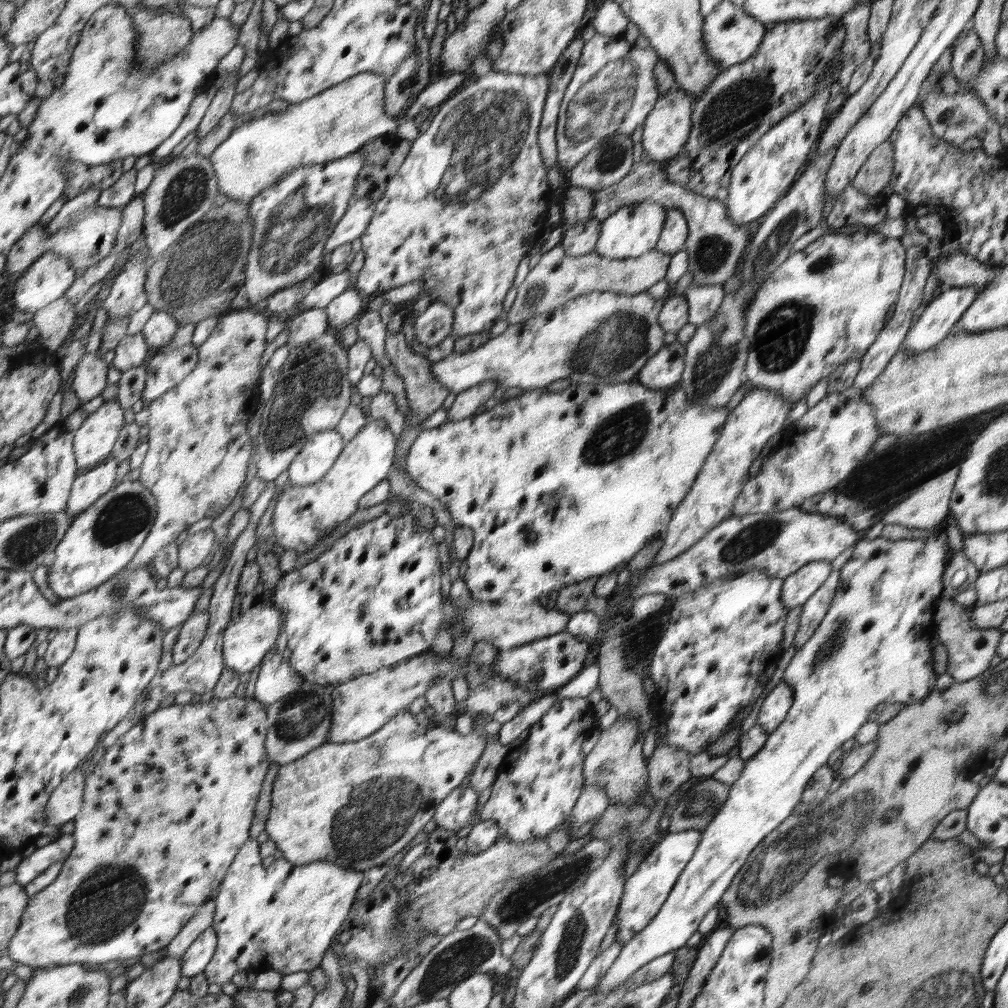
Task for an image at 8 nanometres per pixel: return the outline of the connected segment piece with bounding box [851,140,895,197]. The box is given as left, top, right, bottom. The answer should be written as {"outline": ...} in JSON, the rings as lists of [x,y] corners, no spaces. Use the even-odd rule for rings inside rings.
{"outline":[[[888,140],[879,144],[858,170],[851,186],[868,197],[880,195],[880,190],[891,182],[892,164],[895,164],[895,150],[892,150],[892,143]]]}

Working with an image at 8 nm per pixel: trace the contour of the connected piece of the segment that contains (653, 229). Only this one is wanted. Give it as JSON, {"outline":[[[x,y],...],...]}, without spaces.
{"outline":[[[652,200],[642,202],[630,208],[620,208],[614,215],[602,221],[600,237],[594,252],[604,258],[631,259],[638,258],[654,249],[658,238],[662,238],[663,228],[666,226],[667,212],[662,204]]]}

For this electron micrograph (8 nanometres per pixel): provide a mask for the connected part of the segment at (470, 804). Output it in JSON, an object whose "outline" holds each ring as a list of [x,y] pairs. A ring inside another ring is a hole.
{"outline":[[[457,787],[436,807],[435,822],[440,828],[459,831],[474,820],[479,794],[470,787]]]}

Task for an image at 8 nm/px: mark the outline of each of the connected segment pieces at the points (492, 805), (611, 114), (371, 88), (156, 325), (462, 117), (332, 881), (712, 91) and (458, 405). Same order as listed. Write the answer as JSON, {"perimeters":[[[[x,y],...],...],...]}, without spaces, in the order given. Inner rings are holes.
{"perimeters":[[[[564,698],[556,701],[551,710],[540,722],[536,722],[529,730],[518,751],[506,759],[502,764],[499,775],[492,784],[490,798],[480,812],[480,820],[495,820],[499,828],[499,838],[509,838],[511,842],[522,844],[525,840],[544,838],[554,832],[570,816],[575,808],[576,801],[583,793],[586,779],[582,772],[584,756],[580,754],[580,746],[584,738],[574,740],[580,732],[576,722],[584,720],[592,722],[590,702],[586,698]]],[[[596,33],[587,40],[579,66],[559,106],[558,130],[555,132],[559,168],[572,170],[601,138],[617,130],[622,135],[632,136],[660,96],[652,73],[658,61],[658,55],[651,46],[630,44],[623,36]]],[[[362,72],[312,99],[291,103],[281,113],[249,117],[211,156],[221,194],[250,204],[260,192],[271,188],[299,165],[324,165],[329,160],[354,153],[376,136],[390,133],[396,128],[396,122],[392,115],[384,112],[387,80],[383,74]]],[[[154,312],[142,331],[147,336],[148,344],[154,352],[168,346],[180,330],[181,324],[172,313]]],[[[491,70],[491,71],[489,71],[489,72],[488,72],[488,73],[487,73],[487,74],[486,74],[486,75],[483,75],[483,76],[480,76],[480,77],[476,77],[476,80],[475,80],[475,81],[473,81],[473,80],[468,80],[468,81],[466,81],[466,82],[465,82],[465,83],[464,83],[464,84],[463,84],[463,86],[462,86],[462,87],[461,87],[461,88],[460,88],[460,89],[459,89],[459,90],[458,90],[458,91],[457,91],[457,92],[456,92],[456,93],[453,93],[453,95],[452,95],[452,96],[450,96],[450,97],[449,97],[449,98],[448,98],[448,99],[446,99],[446,100],[445,100],[445,101],[444,101],[444,102],[442,102],[442,103],[441,103],[441,104],[440,104],[440,109],[439,109],[439,110],[438,110],[438,113],[437,113],[437,114],[436,114],[436,115],[435,115],[435,116],[434,116],[434,118],[433,118],[433,120],[432,120],[432,121],[431,121],[431,123],[430,123],[430,125],[429,125],[429,126],[428,126],[428,129],[427,129],[427,130],[424,130],[424,132],[422,132],[422,133],[421,133],[421,132],[420,132],[420,133],[419,133],[419,135],[418,135],[418,136],[417,136],[417,137],[416,137],[416,138],[415,138],[415,139],[414,139],[414,140],[413,140],[413,141],[411,141],[411,143],[412,143],[412,148],[411,148],[411,152],[410,152],[410,154],[409,154],[409,155],[408,155],[408,156],[407,156],[407,159],[406,159],[406,160],[404,160],[404,163],[403,163],[403,166],[402,166],[402,167],[401,167],[401,168],[400,168],[400,170],[399,170],[399,173],[398,173],[398,174],[397,174],[397,175],[396,175],[396,176],[395,176],[395,178],[394,178],[394,179],[392,179],[392,180],[391,180],[391,182],[390,182],[390,184],[389,184],[389,185],[388,185],[388,186],[387,186],[387,193],[386,193],[386,194],[385,194],[385,195],[383,195],[383,196],[382,196],[382,197],[381,197],[381,198],[380,198],[380,201],[378,201],[378,203],[376,203],[376,210],[374,210],[374,216],[372,216],[372,220],[370,220],[370,222],[369,222],[369,223],[368,223],[368,228],[366,228],[366,231],[365,231],[365,232],[364,232],[364,234],[362,234],[362,237],[361,237],[361,238],[360,238],[360,240],[361,240],[361,241],[362,241],[362,252],[364,252],[364,254],[365,254],[365,256],[366,256],[366,259],[365,259],[365,261],[364,261],[364,264],[363,264],[363,267],[362,267],[362,268],[361,268],[361,269],[360,269],[360,272],[359,272],[359,273],[358,273],[358,276],[357,276],[357,277],[356,277],[356,280],[355,280],[355,286],[354,286],[354,288],[355,288],[355,289],[356,289],[356,290],[357,290],[357,291],[358,291],[358,292],[359,292],[359,296],[360,296],[360,297],[361,297],[361,298],[362,298],[362,295],[363,295],[363,296],[365,296],[365,297],[368,297],[368,296],[372,296],[372,294],[382,294],[382,292],[388,292],[388,291],[389,291],[389,290],[392,290],[392,289],[393,289],[393,288],[398,288],[398,287],[399,287],[399,286],[404,286],[404,284],[408,284],[408,282],[414,282],[414,280],[423,280],[423,281],[424,281],[424,287],[423,287],[423,291],[421,291],[421,292],[420,292],[420,295],[422,295],[422,294],[425,294],[425,295],[427,295],[427,294],[428,294],[428,296],[430,296],[430,302],[431,302],[431,304],[432,304],[432,303],[436,303],[436,302],[442,302],[442,303],[446,303],[446,305],[449,305],[449,306],[450,306],[450,308],[452,308],[452,309],[454,309],[454,317],[453,317],[453,319],[454,319],[454,322],[453,322],[453,325],[452,325],[452,330],[451,330],[451,331],[450,331],[450,336],[454,336],[454,338],[456,338],[456,339],[458,339],[458,338],[462,338],[462,336],[466,336],[466,334],[474,334],[474,332],[482,332],[482,331],[483,331],[483,330],[490,330],[490,329],[491,329],[491,328],[492,328],[492,327],[494,327],[494,326],[495,326],[495,323],[496,323],[496,322],[498,322],[498,321],[499,321],[499,320],[500,320],[500,319],[502,319],[502,318],[504,318],[504,317],[505,317],[505,313],[506,313],[506,310],[504,310],[504,309],[503,309],[503,303],[504,303],[504,300],[505,300],[505,299],[506,299],[506,296],[507,296],[507,294],[508,294],[508,291],[510,291],[510,290],[511,290],[511,287],[512,287],[512,286],[513,286],[513,280],[514,280],[514,277],[515,277],[515,274],[516,274],[516,269],[517,269],[517,268],[518,268],[518,264],[520,264],[520,260],[522,260],[522,258],[524,258],[524,256],[526,256],[526,254],[528,254],[528,252],[530,252],[530,248],[532,248],[532,246],[534,246],[534,242],[536,242],[536,240],[538,240],[538,238],[541,238],[541,237],[542,237],[542,234],[544,234],[544,222],[546,222],[546,221],[547,221],[547,218],[546,218],[546,210],[548,210],[548,196],[547,196],[547,195],[548,195],[548,192],[549,192],[549,191],[548,191],[548,188],[550,188],[550,186],[548,186],[548,180],[546,180],[546,168],[544,168],[544,164],[543,164],[543,153],[542,153],[542,149],[541,149],[541,148],[538,148],[538,143],[539,143],[539,141],[538,141],[538,136],[539,136],[539,132],[538,132],[538,130],[541,130],[541,124],[542,124],[542,116],[543,116],[543,106],[544,106],[544,103],[545,103],[545,100],[546,100],[546,99],[547,99],[547,96],[548,96],[548,94],[549,94],[549,92],[550,92],[550,76],[549,76],[549,73],[545,73],[545,74],[544,74],[544,75],[536,75],[536,74],[534,74],[534,75],[532,75],[532,74],[526,74],[526,75],[524,75],[524,74],[514,74],[514,73],[504,73],[504,72],[496,72],[496,71],[494,71],[494,70]],[[470,178],[472,178],[472,180],[490,180],[490,182],[488,182],[488,184],[490,184],[490,185],[489,185],[489,186],[490,186],[490,190],[486,190],[486,192],[484,192],[484,194],[482,194],[482,196],[480,196],[480,198],[476,198],[476,200],[472,200],[472,202],[466,202],[466,204],[456,204],[456,206],[452,206],[452,204],[455,204],[455,203],[458,203],[458,202],[460,202],[460,201],[463,201],[463,200],[464,200],[464,199],[465,199],[465,198],[466,198],[466,193],[467,193],[467,192],[474,192],[474,186],[473,186],[473,184],[471,184],[471,185],[470,185],[470,186],[468,186],[468,184],[470,184],[470,182],[471,182],[471,180],[470,180]],[[430,192],[434,192],[434,196],[440,196],[440,198],[441,198],[441,200],[443,200],[443,205],[444,205],[444,207],[445,207],[445,206],[446,206],[446,208],[444,208],[444,210],[442,210],[442,212],[440,212],[440,214],[438,214],[438,216],[436,216],[436,218],[434,218],[434,220],[428,220],[428,222],[424,222],[424,224],[422,224],[422,222],[420,222],[420,224],[418,224],[418,222],[414,222],[414,224],[402,224],[402,226],[400,226],[400,224],[398,224],[398,218],[400,218],[400,212],[398,212],[398,206],[396,206],[396,210],[394,210],[394,204],[396,204],[396,200],[398,200],[398,202],[402,202],[402,200],[404,200],[404,202],[420,202],[420,200],[422,200],[422,198],[426,198],[426,196],[428,196],[428,194],[430,194]]],[[[255,839],[247,840],[239,848],[238,856],[215,897],[217,909],[213,928],[220,933],[219,947],[204,972],[212,985],[226,984],[234,974],[243,970],[276,970],[287,975],[318,968],[336,930],[346,920],[356,890],[362,882],[359,870],[345,869],[333,861],[316,861],[298,866],[278,854],[275,861],[264,868],[262,855],[257,848]]],[[[839,15],[779,22],[766,32],[763,42],[750,59],[722,70],[694,104],[691,114],[692,140],[687,140],[686,148],[692,175],[683,188],[696,196],[725,203],[732,172],[740,159],[765,132],[798,111],[817,94],[829,64],[839,58],[834,50],[838,50],[844,37],[845,26]]],[[[488,381],[459,392],[452,406],[447,410],[447,420],[456,422],[474,415],[475,409],[484,405],[495,393],[500,391],[498,381]]]]}

